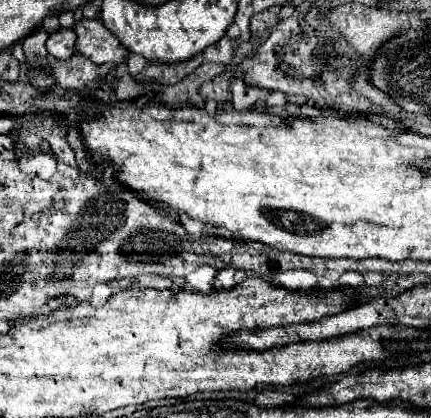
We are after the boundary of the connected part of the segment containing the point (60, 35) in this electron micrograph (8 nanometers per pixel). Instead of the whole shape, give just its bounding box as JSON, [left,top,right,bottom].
[46,30,76,60]

